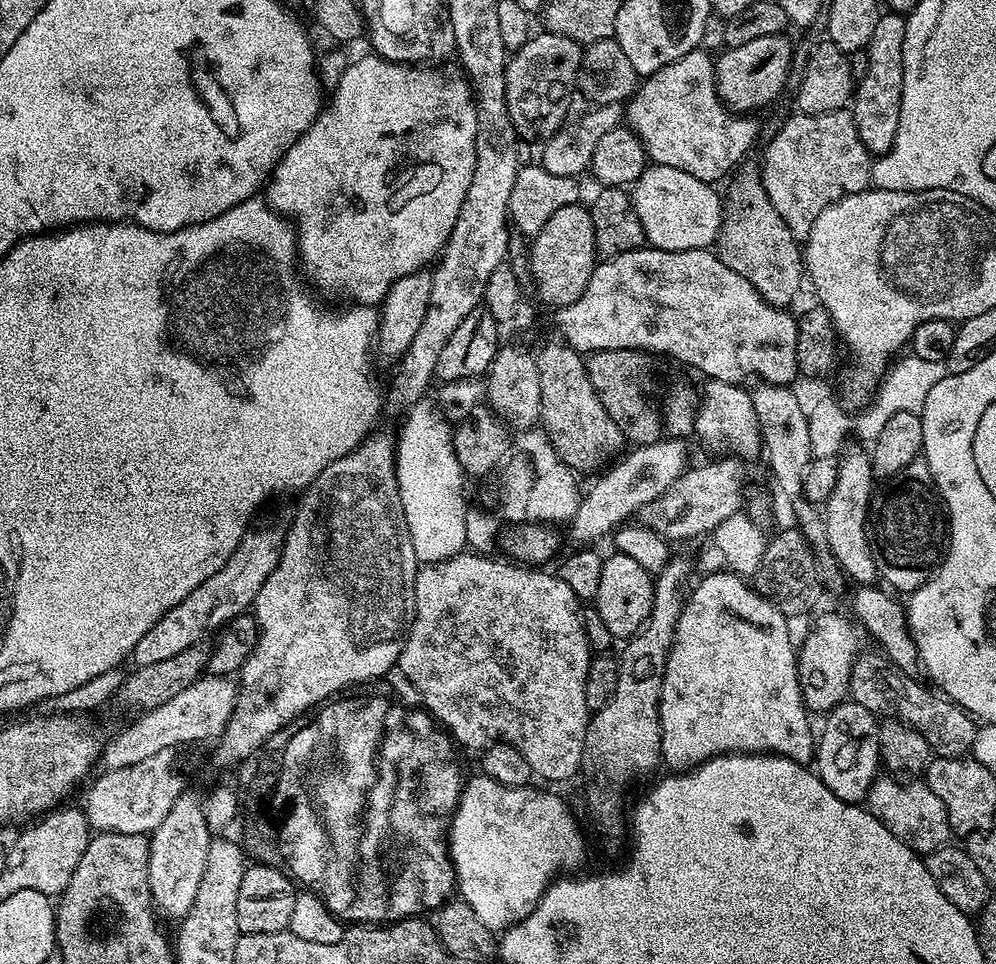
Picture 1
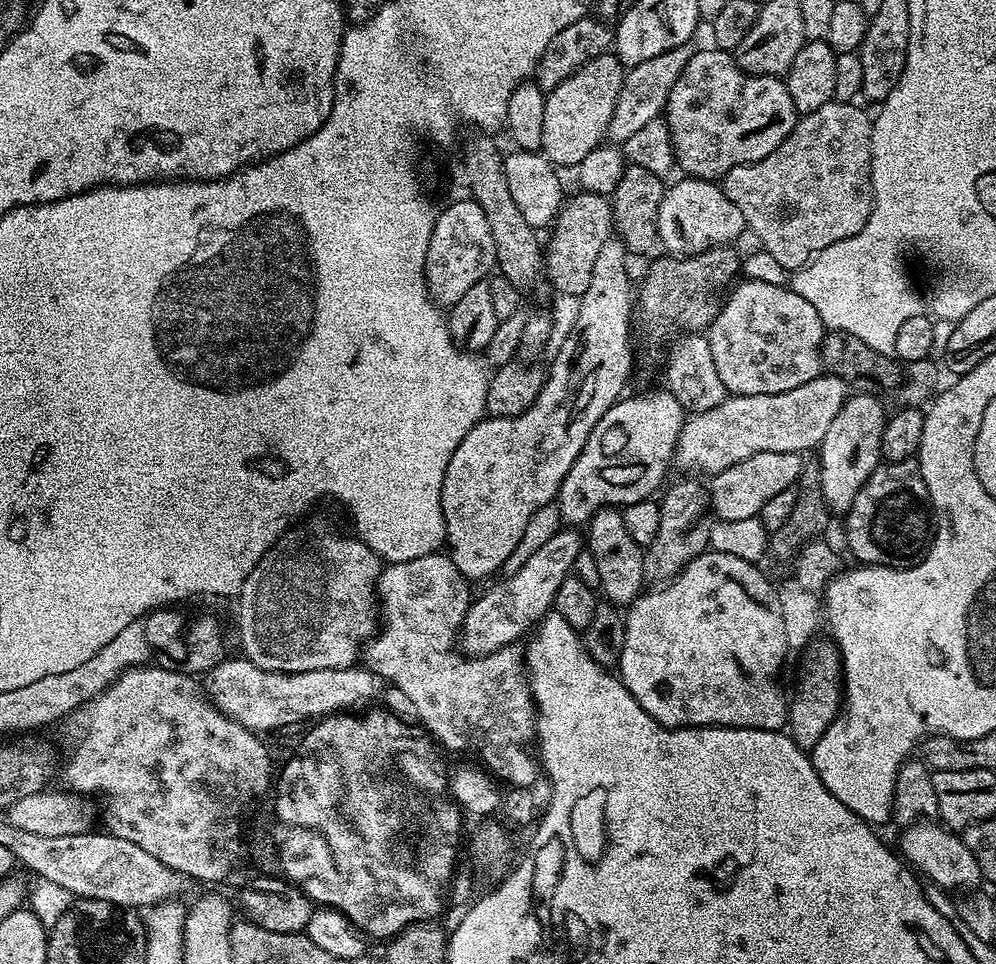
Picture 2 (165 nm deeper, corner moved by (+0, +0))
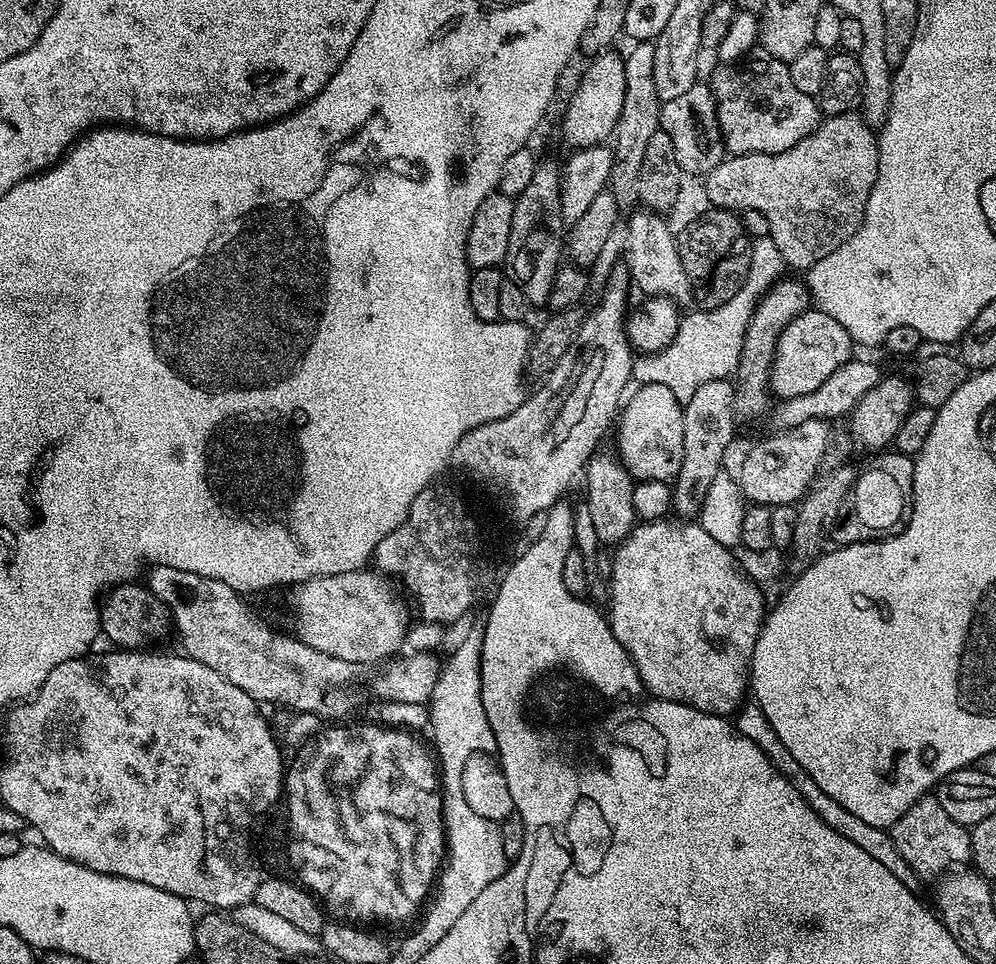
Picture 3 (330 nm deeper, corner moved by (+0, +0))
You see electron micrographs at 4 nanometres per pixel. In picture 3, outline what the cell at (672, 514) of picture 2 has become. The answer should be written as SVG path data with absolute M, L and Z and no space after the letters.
M731 379L706 382L694 396L683 405L682 418L682 466L672 484L672 512L680 518L696 518L700 514L700 502L710 490L710 482L722 470L720 464L728 447L732 444L732 435L736 432L738 417L734 411L736 385Z

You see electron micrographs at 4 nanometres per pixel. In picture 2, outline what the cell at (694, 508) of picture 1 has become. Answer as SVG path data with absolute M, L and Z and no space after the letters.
M763 452L754 454L726 470L715 473L710 483L710 508L721 520L741 520L759 517L762 506L774 498L774 494L793 487L803 470L799 452Z

